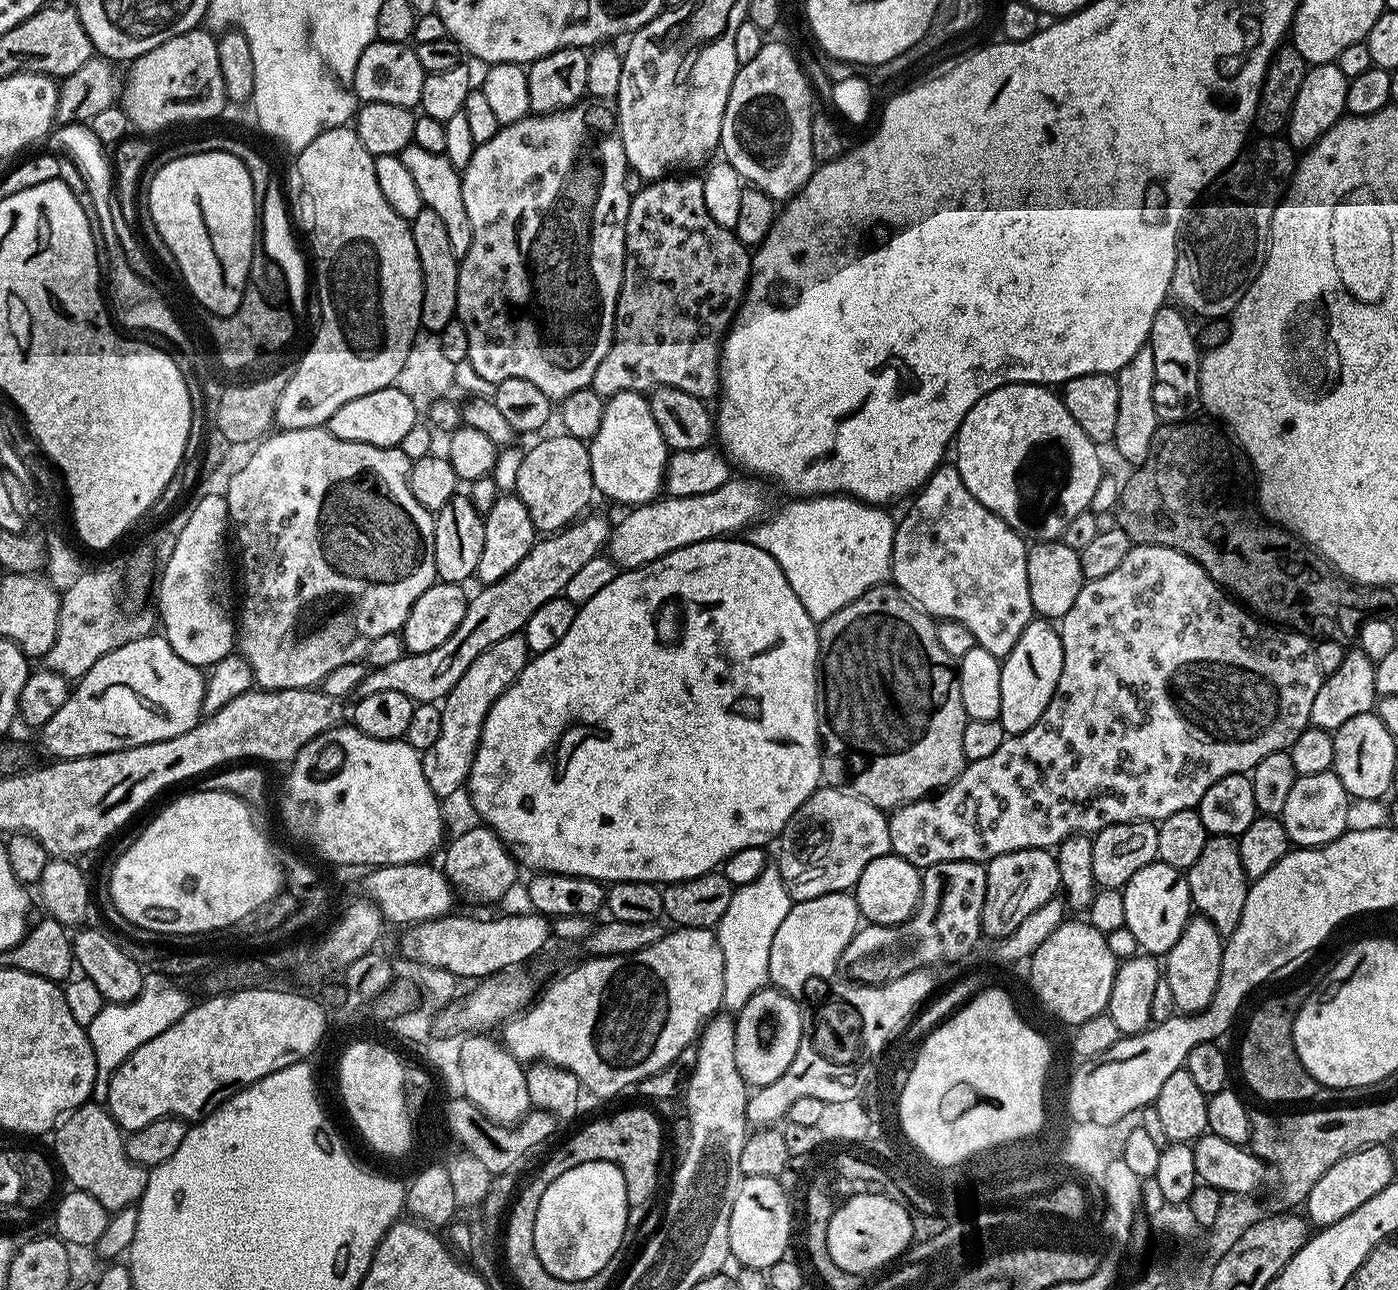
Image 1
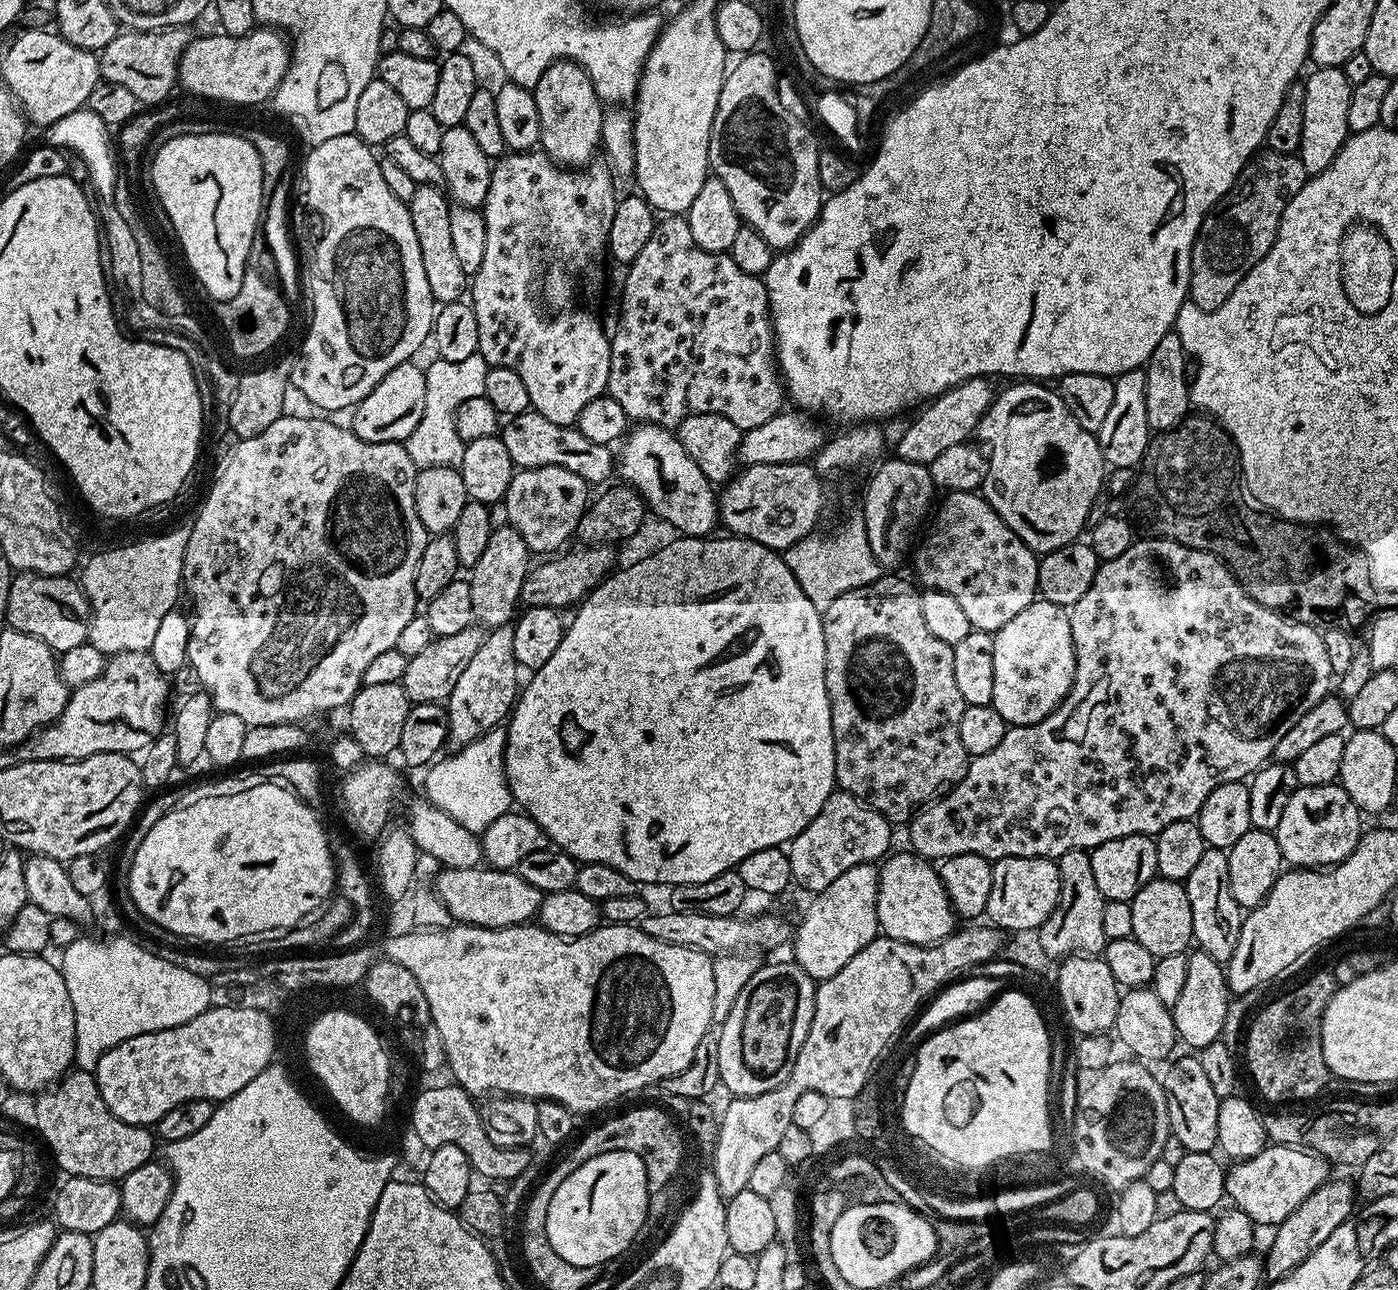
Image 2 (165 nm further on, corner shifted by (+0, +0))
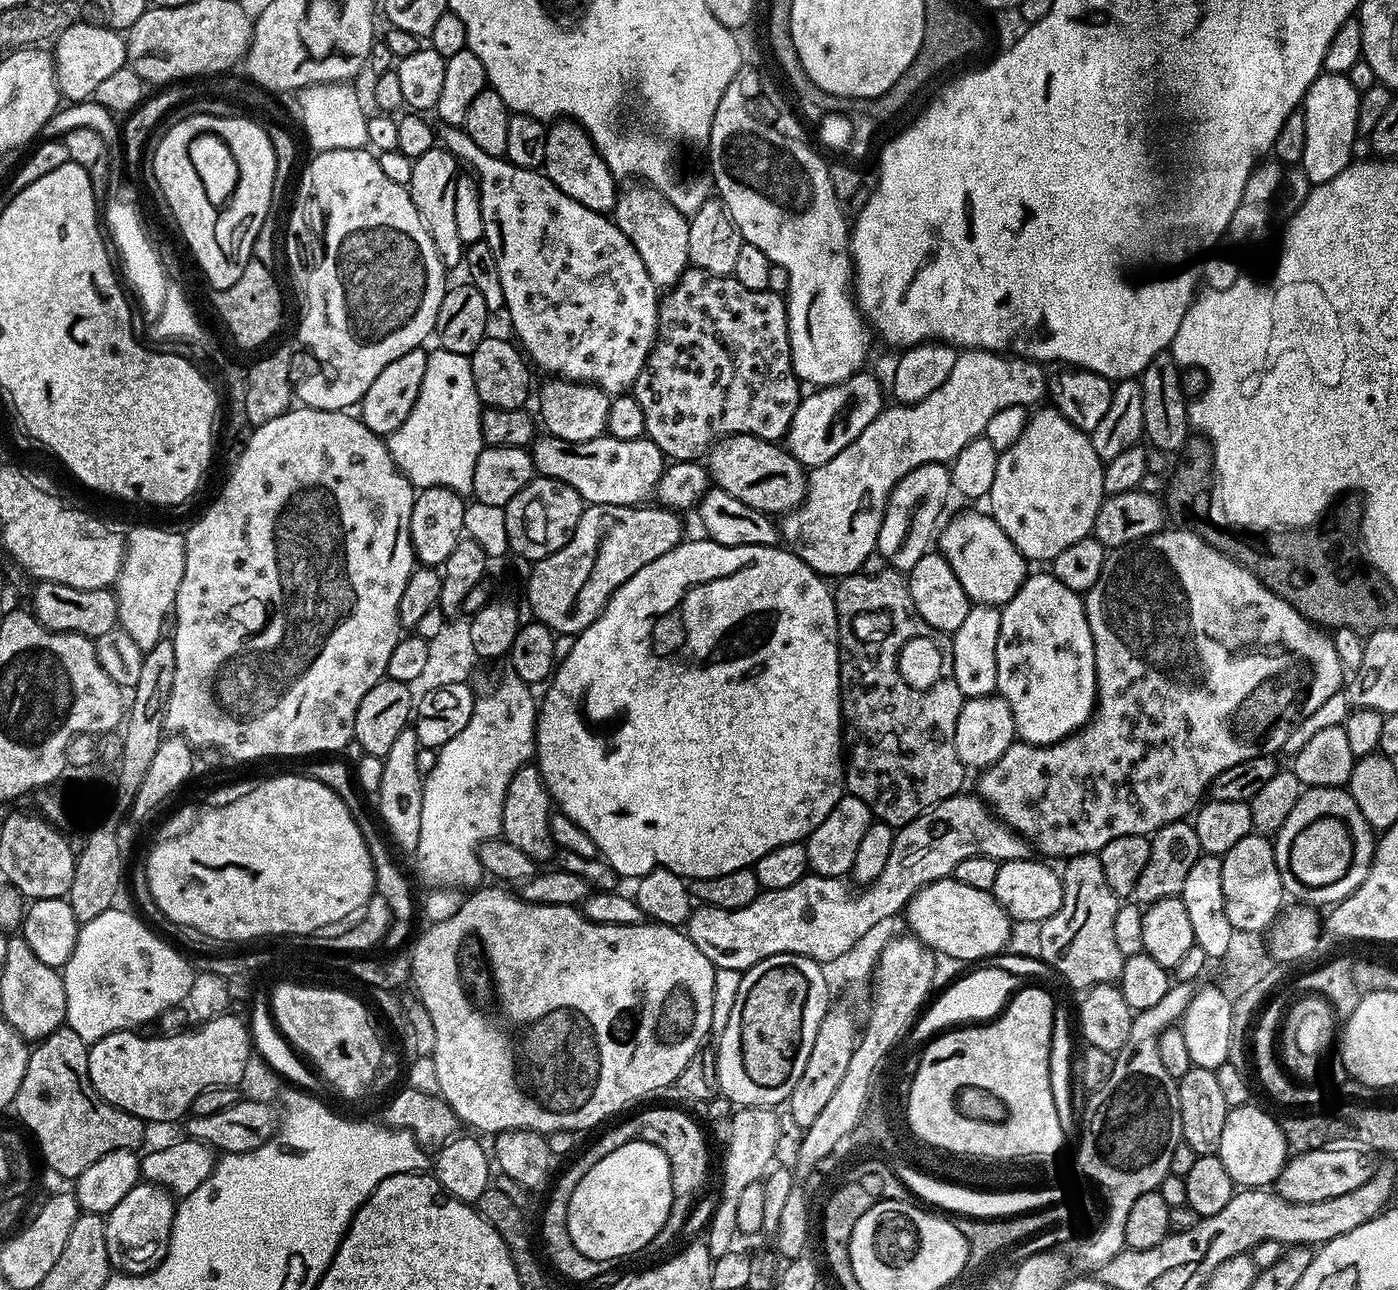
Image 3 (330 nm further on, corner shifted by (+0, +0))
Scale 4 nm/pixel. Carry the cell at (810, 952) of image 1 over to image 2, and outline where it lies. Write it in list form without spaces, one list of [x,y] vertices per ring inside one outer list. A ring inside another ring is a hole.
[[[875,863],[850,866],[846,874],[841,874],[826,886],[826,890],[815,897],[816,900],[804,912],[800,925],[795,925],[790,940],[794,962],[800,969],[817,982],[829,980],[858,950],[876,939],[880,923],[876,917],[876,899],[880,869]]]

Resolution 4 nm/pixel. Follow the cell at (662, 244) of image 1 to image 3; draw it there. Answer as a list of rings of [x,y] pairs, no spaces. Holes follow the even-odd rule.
[[[689,266],[682,278],[678,278],[675,286],[663,293],[660,302],[660,325],[656,331],[656,341],[652,347],[652,353],[648,361],[644,363],[642,374],[638,374],[636,384],[630,390],[631,395],[638,398],[642,406],[642,415],[646,417],[647,439],[656,443],[669,461],[694,460],[699,461],[711,449],[712,445],[725,436],[757,436],[763,440],[780,442],[788,435],[788,427],[794,418],[794,410],[802,399],[801,385],[798,383],[792,369],[792,355],[790,354],[790,338],[788,337],[788,305],[785,297],[773,290],[746,290],[742,282],[738,282],[735,276],[715,276],[701,268]]]

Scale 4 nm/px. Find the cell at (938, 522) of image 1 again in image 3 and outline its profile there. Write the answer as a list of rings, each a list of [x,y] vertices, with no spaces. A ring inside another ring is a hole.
[[[966,512],[954,517],[945,527],[941,527],[938,534],[938,551],[941,556],[950,562],[950,570],[954,570],[954,575],[958,577],[958,582],[962,582],[962,590],[966,590],[968,599],[973,604],[994,604],[1003,606],[1018,594],[1018,590],[1024,585],[1024,581],[1030,575],[1030,564],[1026,557],[1010,542],[1004,530],[998,526],[995,519],[989,513]]]

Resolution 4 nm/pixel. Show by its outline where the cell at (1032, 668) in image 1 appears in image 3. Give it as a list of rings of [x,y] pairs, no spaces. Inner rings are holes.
[[[1033,571],[1024,585],[1010,598],[1008,604],[1000,608],[1000,629],[998,630],[998,682],[996,692],[1004,697],[1014,714],[1016,723],[1016,735],[1026,744],[1056,744],[1064,740],[1074,732],[1079,732],[1087,724],[1092,716],[1092,710],[1096,707],[1096,659],[1094,658],[1094,638],[1090,634],[1090,622],[1086,618],[1086,610],[1081,593],[1070,590],[1070,586],[1062,586],[1058,578],[1051,571]]]

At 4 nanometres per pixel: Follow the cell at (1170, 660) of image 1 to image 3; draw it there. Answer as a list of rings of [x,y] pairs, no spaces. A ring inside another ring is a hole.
[[[1179,526],[1171,530],[1173,532],[1161,530],[1153,536],[1136,540],[1133,544],[1111,549],[1104,557],[1098,582],[1094,582],[1092,589],[1083,597],[1086,618],[1090,622],[1090,634],[1094,638],[1096,659],[1096,707],[1087,724],[1079,732],[1072,733],[1056,744],[1013,742],[1010,750],[1006,750],[1006,754],[1002,754],[996,764],[991,764],[979,773],[980,781],[977,782],[975,791],[980,799],[996,813],[1003,824],[1023,836],[1035,851],[1037,848],[1041,857],[1071,858],[1099,854],[1106,842],[1114,842],[1114,838],[1151,837],[1162,826],[1191,817],[1201,803],[1200,795],[1203,792],[1205,795],[1212,780],[1218,778],[1222,770],[1230,770],[1230,766],[1238,766],[1238,762],[1246,762],[1250,758],[1279,753],[1291,732],[1318,710],[1322,702],[1341,691],[1345,683],[1344,667],[1342,662],[1338,662],[1338,650],[1334,650],[1334,642],[1327,631],[1311,624],[1306,617],[1298,614],[1298,610],[1294,610],[1294,606],[1274,595],[1250,570],[1229,556],[1224,556],[1201,536],[1195,536],[1193,532]]]

